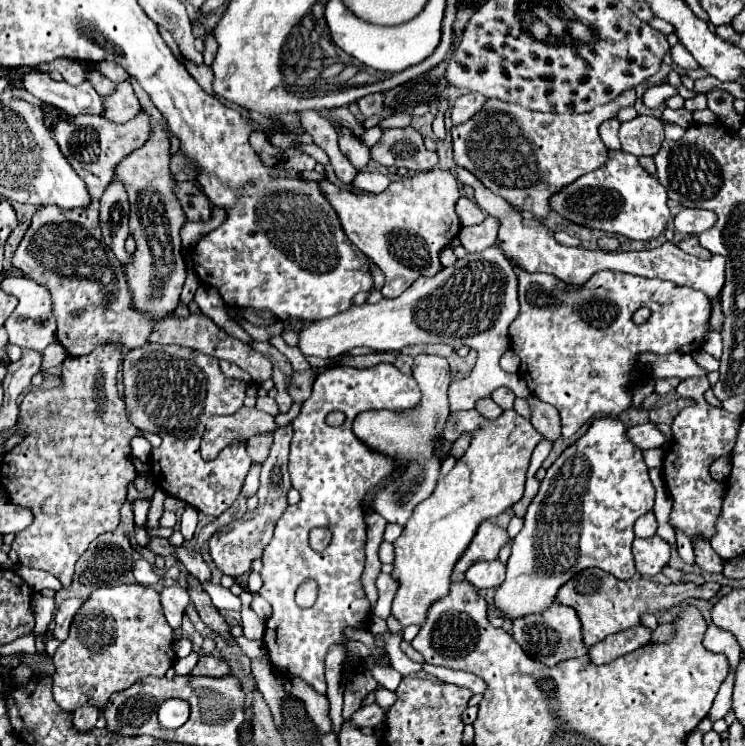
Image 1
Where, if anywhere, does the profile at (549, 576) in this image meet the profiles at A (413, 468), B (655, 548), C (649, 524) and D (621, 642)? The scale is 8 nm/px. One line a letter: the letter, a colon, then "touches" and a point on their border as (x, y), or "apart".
A: apart
B: touches (633, 556)
C: touches (637, 519)
D: apart

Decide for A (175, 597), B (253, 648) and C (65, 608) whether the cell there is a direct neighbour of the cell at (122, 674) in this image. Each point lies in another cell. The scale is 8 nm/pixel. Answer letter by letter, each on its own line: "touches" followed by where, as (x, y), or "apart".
A: touches (163, 610)
B: apart
C: touches (73, 620)

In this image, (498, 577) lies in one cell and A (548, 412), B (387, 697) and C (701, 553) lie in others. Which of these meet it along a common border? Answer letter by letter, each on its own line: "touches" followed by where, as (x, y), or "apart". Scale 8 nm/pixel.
A: apart
B: apart
C: apart

